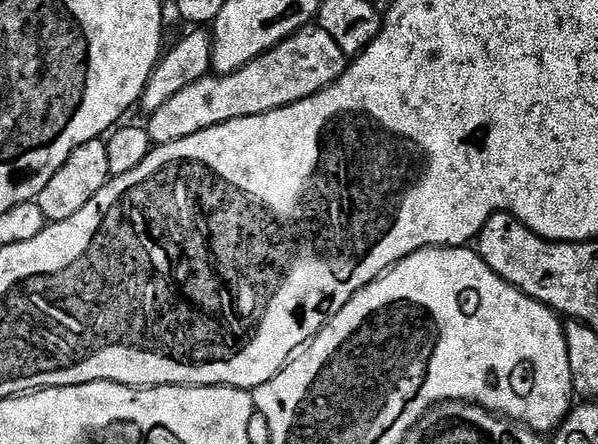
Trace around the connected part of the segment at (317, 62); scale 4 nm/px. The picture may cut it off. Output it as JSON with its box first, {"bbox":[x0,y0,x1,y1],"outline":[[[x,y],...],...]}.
{"bbox":[144,23,348,145],"outline":[[[317,23],[305,25],[297,29],[288,39],[276,43],[264,55],[252,59],[244,67],[240,67],[231,73],[221,75],[207,75],[196,79],[196,83],[188,83],[184,91],[176,91],[164,107],[160,107],[154,113],[149,114],[144,127],[148,131],[151,142],[154,145],[167,145],[176,143],[176,139],[188,139],[188,135],[196,135],[196,131],[204,131],[208,127],[216,127],[220,123],[228,123],[232,119],[240,119],[248,115],[264,115],[268,111],[276,111],[280,107],[288,107],[300,99],[308,99],[316,95],[321,89],[327,89],[346,69],[348,58],[340,47],[336,47],[336,39],[328,35]]]}

